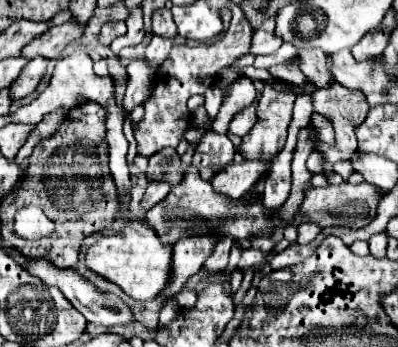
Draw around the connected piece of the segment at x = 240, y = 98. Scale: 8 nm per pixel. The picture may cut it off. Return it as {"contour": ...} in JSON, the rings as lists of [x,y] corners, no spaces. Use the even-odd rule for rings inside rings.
{"contour":[[[239,78],[229,86],[229,96],[223,100],[221,110],[213,122],[213,132],[227,134],[227,126],[233,118],[233,112],[237,108],[245,108],[245,104],[251,104],[257,98],[257,92],[253,90],[253,82],[249,78]]]}

